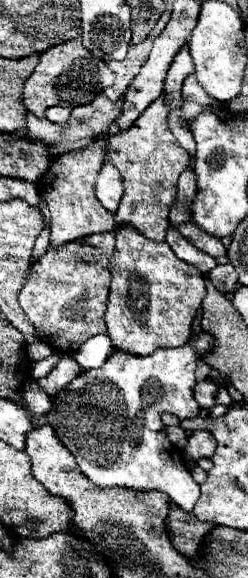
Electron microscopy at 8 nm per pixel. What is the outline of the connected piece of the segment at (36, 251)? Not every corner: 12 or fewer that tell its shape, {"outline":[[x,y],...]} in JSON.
{"outline":[[49,228],[39,234],[33,260],[39,260],[49,248]]}

